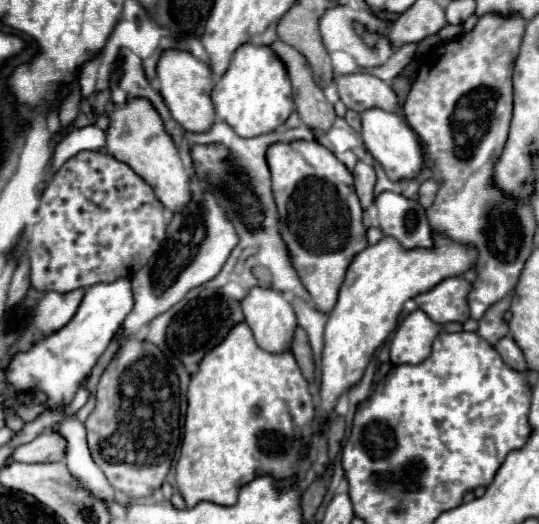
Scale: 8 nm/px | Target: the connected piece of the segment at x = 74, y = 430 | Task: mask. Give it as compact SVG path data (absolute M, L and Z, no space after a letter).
M68 415L68 419L64 419L64 423L58 423L54 431L64 435L66 439L62 461L66 463L68 471L72 471L72 475L76 475L76 479L80 479L80 483L84 483L84 487L88 487L88 491L96 495L96 499L104 499L104 503L108 503L110 507L114 503L114 489L90 457L84 425L78 421L76 415Z

